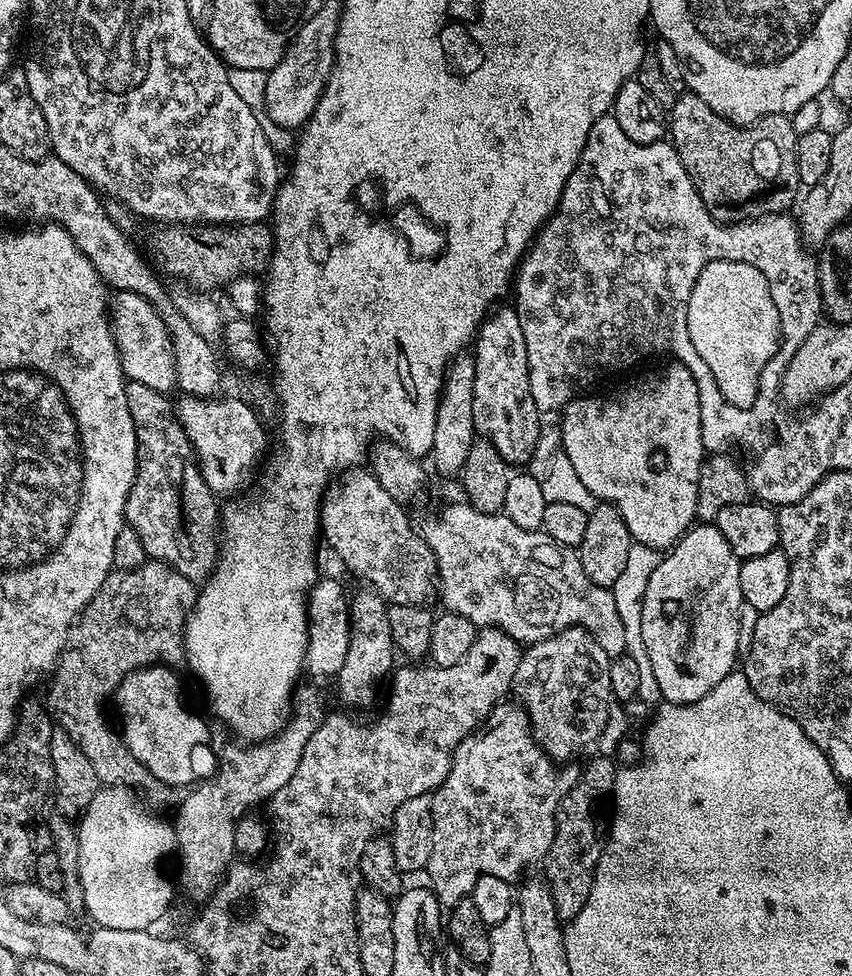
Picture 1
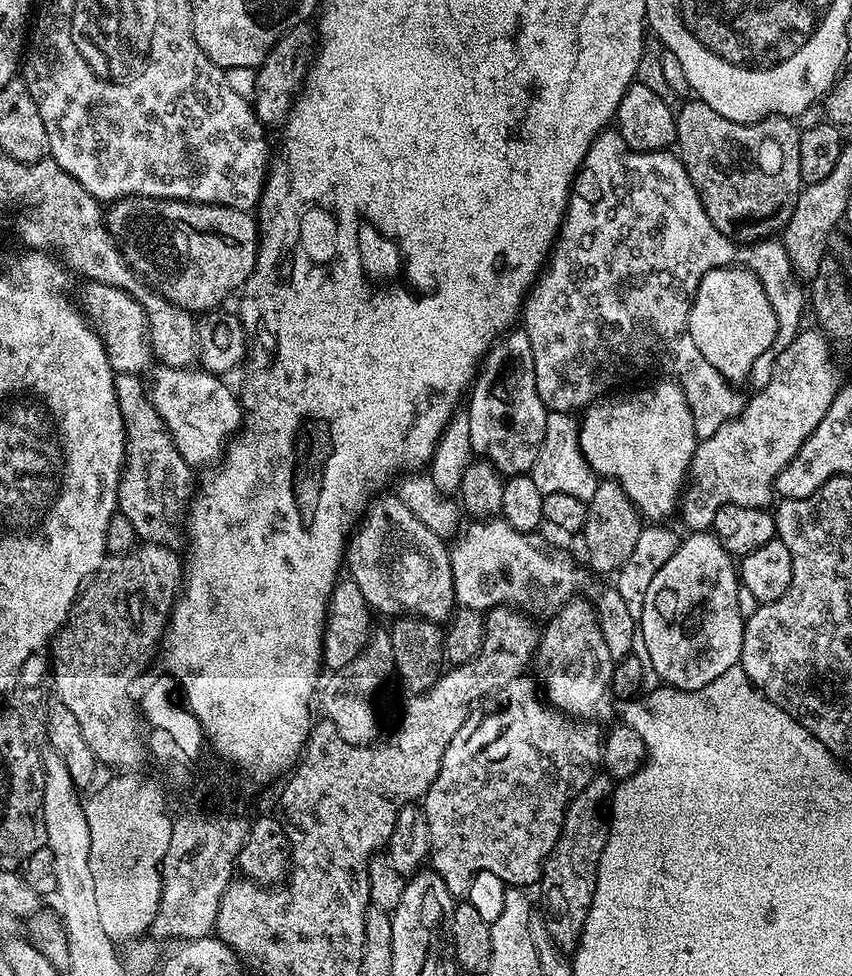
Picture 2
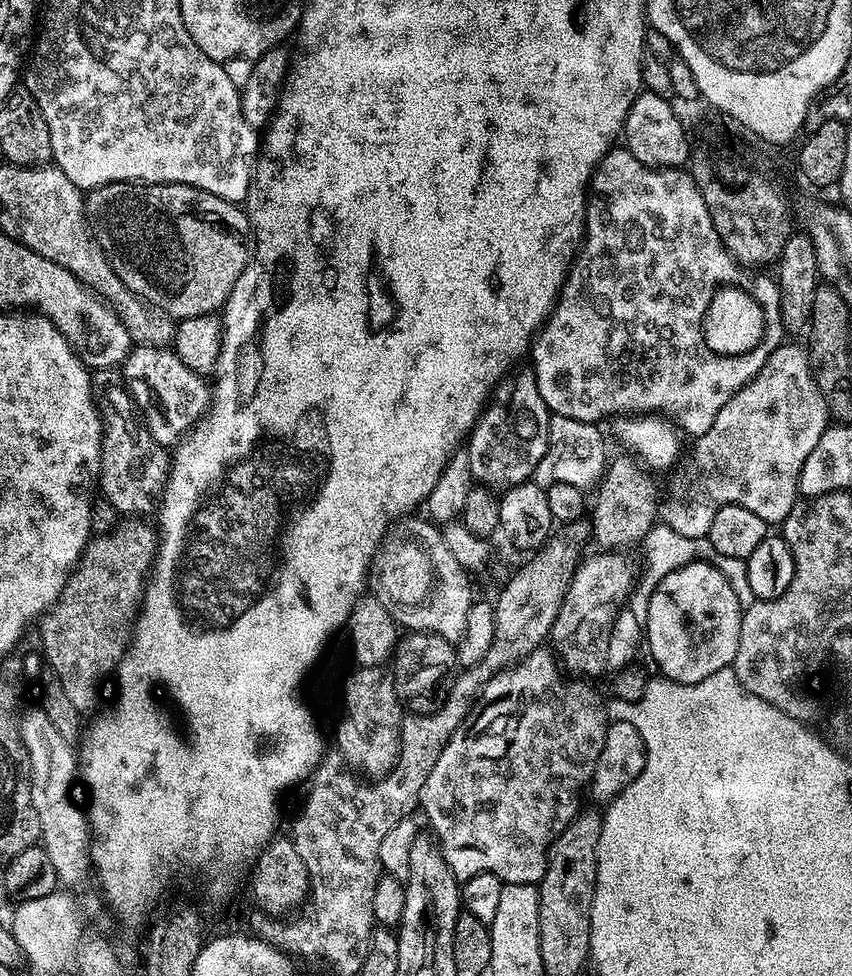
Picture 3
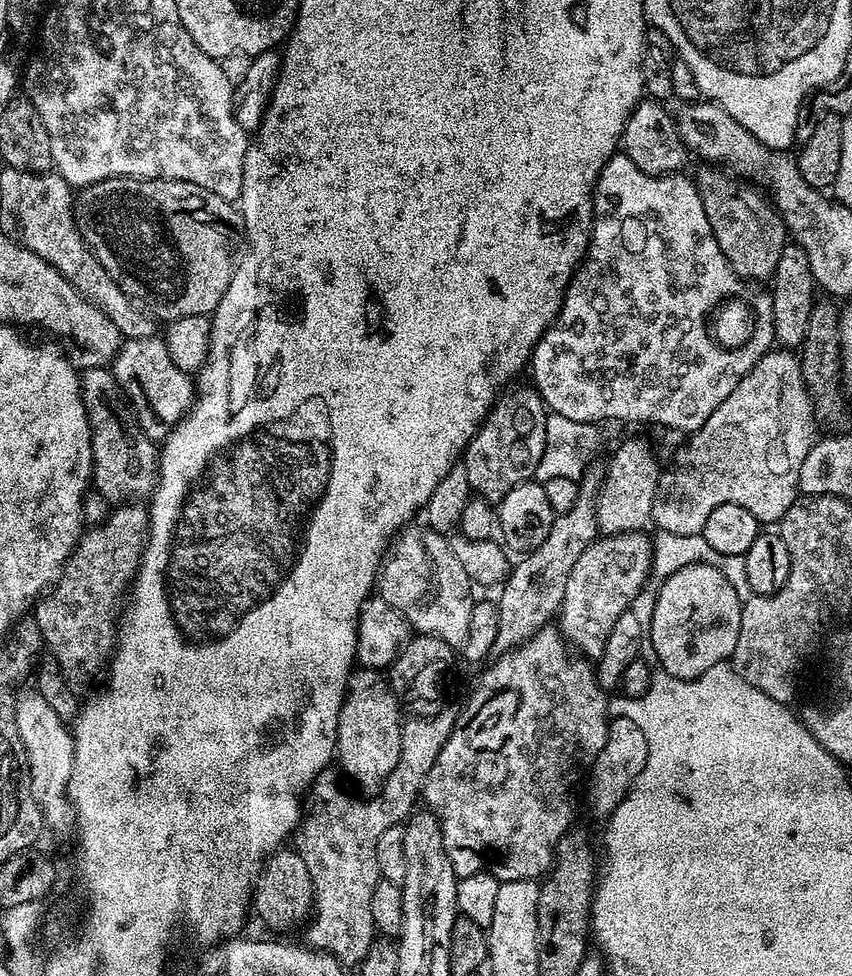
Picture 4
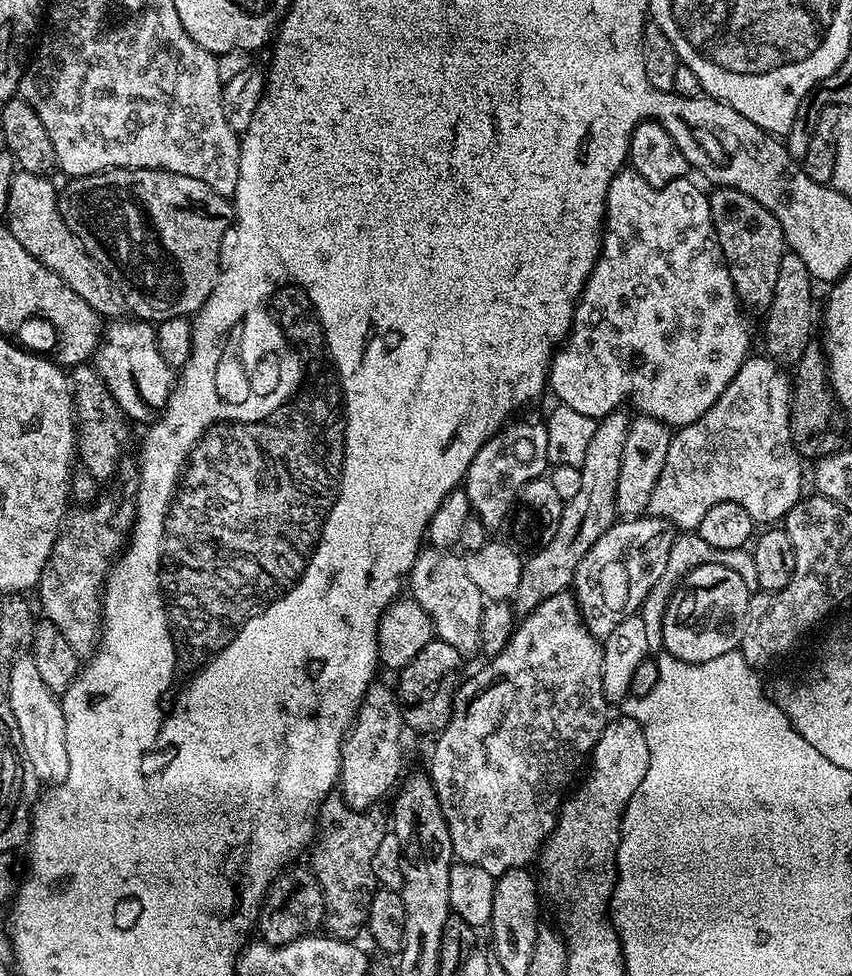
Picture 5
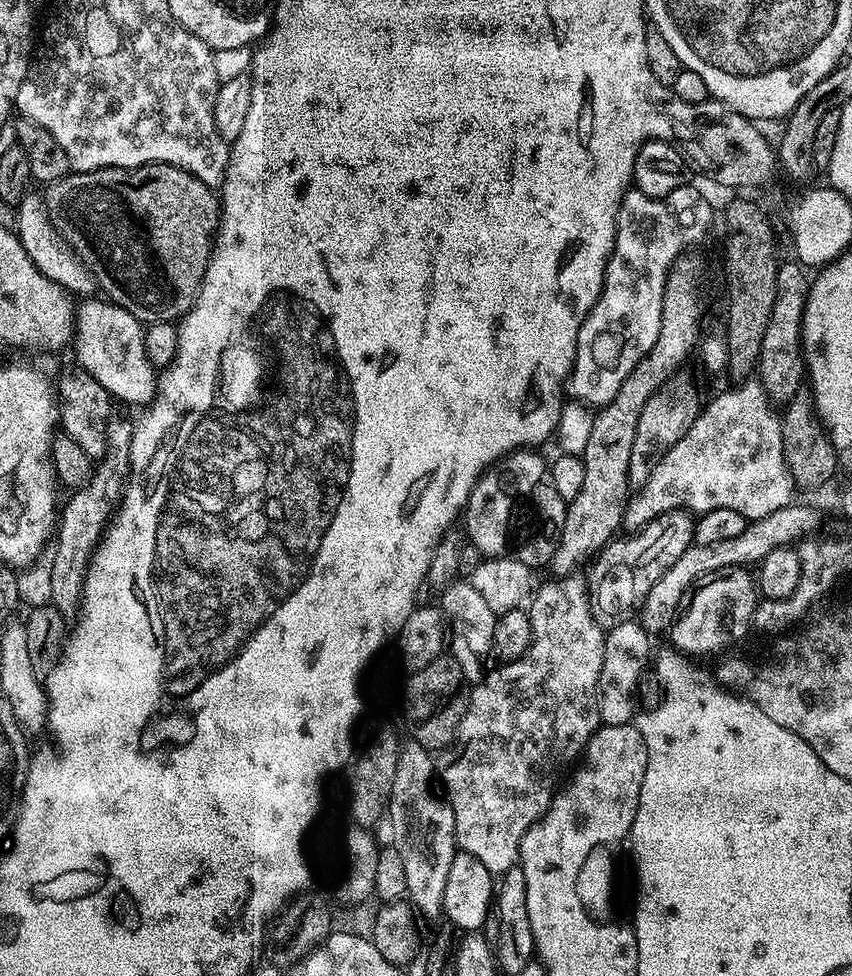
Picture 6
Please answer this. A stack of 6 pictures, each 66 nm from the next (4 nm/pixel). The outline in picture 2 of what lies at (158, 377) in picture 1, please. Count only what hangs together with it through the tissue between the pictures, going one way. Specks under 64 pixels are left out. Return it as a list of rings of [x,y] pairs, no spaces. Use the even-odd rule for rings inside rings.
[[[88,282],[83,286],[84,297],[78,300],[79,307],[87,316],[88,323],[103,340],[113,373],[143,373],[143,368],[148,363],[153,363],[154,353],[148,342],[148,319],[142,306],[137,300],[130,298],[126,290],[118,290],[118,286],[106,286],[95,282]]]

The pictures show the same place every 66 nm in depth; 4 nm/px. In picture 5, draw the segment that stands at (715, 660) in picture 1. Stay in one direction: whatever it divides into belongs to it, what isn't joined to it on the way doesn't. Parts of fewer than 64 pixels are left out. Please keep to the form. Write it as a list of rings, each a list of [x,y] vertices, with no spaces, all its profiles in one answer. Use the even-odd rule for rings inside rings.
[[[706,564],[690,570],[668,600],[662,626],[663,651],[686,664],[710,662],[710,658],[737,651],[749,595],[742,578],[726,566]]]

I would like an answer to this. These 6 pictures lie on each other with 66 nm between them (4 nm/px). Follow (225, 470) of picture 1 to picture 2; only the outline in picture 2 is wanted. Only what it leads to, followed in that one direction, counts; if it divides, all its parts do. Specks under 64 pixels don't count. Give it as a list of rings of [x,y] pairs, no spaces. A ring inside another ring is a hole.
[[[160,366],[157,369],[152,376],[152,384],[150,380],[152,405],[171,434],[174,446],[178,446],[182,458],[190,466],[215,465],[225,451],[226,437],[235,433],[242,424],[242,404],[237,393],[235,396],[223,384],[225,381],[211,372],[193,370],[191,367]]]

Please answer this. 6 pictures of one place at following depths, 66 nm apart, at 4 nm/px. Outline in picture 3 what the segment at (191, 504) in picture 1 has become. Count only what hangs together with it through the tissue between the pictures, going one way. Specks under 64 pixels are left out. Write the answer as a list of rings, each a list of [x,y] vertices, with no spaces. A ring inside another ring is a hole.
[[[116,368],[95,369],[94,384],[97,389],[104,388],[104,397],[102,395],[99,397],[98,404],[106,413],[106,451],[102,456],[102,464],[106,469],[106,480],[108,476],[108,489],[102,492],[103,499],[110,501],[115,506],[117,513],[123,514],[125,517],[147,517],[147,512],[155,513],[157,511],[164,494],[164,488],[168,484],[169,449],[157,442],[150,434],[147,424],[142,422],[137,401],[126,391]]]

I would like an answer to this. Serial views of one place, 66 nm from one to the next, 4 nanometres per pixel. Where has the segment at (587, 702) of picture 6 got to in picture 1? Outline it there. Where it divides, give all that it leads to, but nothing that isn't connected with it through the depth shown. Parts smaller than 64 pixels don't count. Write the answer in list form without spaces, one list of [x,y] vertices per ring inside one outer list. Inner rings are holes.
[[[508,703],[497,704],[483,724],[456,747],[450,774],[446,774],[440,787],[431,793],[432,845],[426,876],[432,879],[430,887],[433,894],[448,910],[459,900],[471,897],[474,882],[478,882],[480,876],[516,882],[525,875],[523,872],[531,864],[539,865],[543,861],[556,837],[556,822],[560,815],[560,805],[564,803],[564,795],[580,777],[579,767],[557,767],[533,740],[527,712],[519,703]]]

